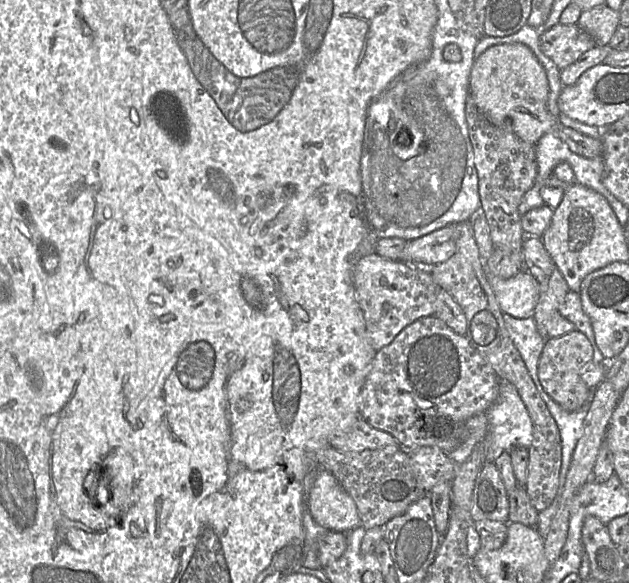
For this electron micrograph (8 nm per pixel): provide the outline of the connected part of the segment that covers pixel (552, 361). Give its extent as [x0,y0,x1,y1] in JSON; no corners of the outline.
[538,330,593,411]

